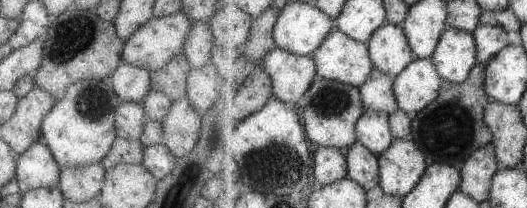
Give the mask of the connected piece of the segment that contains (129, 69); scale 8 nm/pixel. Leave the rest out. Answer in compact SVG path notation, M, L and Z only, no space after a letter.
M120 61L108 76L113 92L121 102L139 103L150 91L150 72L147 69Z

